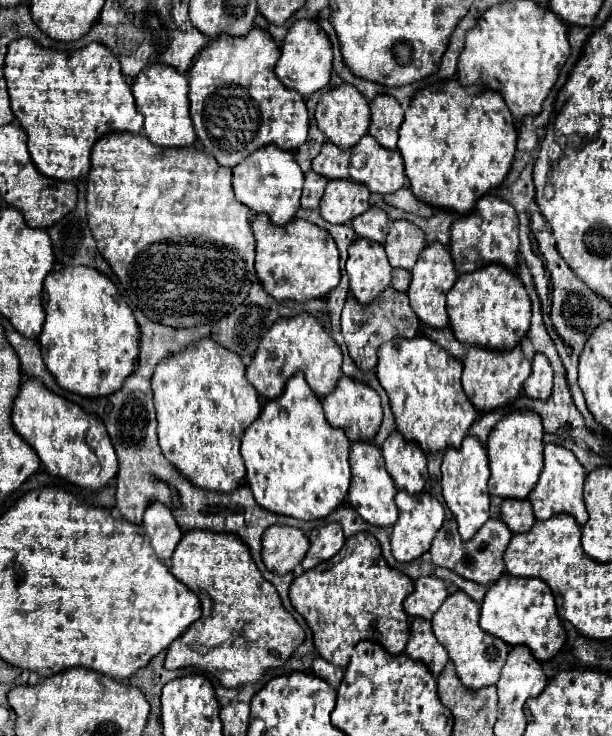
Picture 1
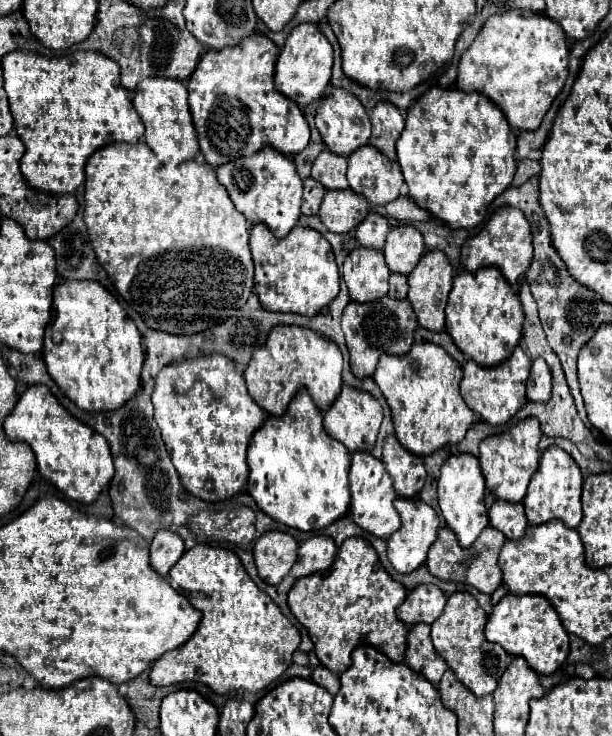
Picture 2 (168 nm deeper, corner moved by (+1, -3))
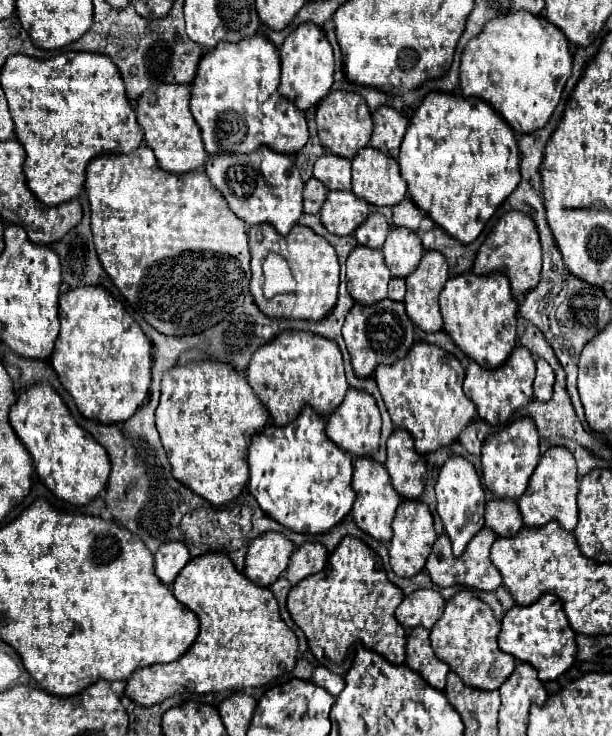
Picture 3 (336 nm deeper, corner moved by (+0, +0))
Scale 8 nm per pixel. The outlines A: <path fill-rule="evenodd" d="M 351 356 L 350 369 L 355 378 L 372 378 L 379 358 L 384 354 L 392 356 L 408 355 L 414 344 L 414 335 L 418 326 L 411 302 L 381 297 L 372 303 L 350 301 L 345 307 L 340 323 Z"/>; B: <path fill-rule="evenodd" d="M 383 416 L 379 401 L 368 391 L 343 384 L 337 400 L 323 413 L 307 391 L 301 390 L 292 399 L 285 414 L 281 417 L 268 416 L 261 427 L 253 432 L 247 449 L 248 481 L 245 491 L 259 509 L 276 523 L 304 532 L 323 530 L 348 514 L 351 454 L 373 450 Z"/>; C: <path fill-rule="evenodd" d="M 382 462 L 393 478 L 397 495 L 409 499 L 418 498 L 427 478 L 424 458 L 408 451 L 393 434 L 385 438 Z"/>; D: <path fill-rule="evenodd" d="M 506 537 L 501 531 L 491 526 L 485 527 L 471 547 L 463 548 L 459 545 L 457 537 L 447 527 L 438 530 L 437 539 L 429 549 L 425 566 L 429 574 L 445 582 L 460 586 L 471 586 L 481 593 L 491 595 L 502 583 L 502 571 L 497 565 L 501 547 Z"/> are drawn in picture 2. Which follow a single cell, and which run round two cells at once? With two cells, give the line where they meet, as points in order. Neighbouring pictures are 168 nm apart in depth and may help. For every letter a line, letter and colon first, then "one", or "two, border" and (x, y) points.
A: one
B: two, border (323, 413), (322, 426), (324, 430), (339, 441), (350, 454)
C: one
D: one

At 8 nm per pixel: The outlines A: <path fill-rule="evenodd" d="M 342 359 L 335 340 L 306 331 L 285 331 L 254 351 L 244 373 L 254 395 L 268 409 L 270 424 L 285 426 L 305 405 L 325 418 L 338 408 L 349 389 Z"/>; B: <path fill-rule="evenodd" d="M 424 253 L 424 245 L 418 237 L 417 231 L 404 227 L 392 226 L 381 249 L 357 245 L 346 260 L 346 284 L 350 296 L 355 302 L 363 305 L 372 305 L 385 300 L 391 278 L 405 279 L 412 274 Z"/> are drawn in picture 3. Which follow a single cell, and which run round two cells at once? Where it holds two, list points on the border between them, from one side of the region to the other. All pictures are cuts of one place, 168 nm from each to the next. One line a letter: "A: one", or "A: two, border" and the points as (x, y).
A: one
B: two, border (381, 249), (385, 266), (393, 276)

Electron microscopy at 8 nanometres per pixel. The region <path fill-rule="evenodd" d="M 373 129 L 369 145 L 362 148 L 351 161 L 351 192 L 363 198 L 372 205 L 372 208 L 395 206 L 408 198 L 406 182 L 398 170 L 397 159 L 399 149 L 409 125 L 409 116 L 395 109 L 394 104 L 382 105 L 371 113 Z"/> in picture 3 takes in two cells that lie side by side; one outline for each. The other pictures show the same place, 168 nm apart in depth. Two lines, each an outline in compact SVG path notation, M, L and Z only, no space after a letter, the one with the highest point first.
M394 104L382 105L371 115L373 129L369 146L398 159L400 143L409 125L409 116L397 111Z
M369 145L362 148L351 161L351 192L369 202L374 209L379 206L392 207L408 198L406 182L398 170L397 159Z

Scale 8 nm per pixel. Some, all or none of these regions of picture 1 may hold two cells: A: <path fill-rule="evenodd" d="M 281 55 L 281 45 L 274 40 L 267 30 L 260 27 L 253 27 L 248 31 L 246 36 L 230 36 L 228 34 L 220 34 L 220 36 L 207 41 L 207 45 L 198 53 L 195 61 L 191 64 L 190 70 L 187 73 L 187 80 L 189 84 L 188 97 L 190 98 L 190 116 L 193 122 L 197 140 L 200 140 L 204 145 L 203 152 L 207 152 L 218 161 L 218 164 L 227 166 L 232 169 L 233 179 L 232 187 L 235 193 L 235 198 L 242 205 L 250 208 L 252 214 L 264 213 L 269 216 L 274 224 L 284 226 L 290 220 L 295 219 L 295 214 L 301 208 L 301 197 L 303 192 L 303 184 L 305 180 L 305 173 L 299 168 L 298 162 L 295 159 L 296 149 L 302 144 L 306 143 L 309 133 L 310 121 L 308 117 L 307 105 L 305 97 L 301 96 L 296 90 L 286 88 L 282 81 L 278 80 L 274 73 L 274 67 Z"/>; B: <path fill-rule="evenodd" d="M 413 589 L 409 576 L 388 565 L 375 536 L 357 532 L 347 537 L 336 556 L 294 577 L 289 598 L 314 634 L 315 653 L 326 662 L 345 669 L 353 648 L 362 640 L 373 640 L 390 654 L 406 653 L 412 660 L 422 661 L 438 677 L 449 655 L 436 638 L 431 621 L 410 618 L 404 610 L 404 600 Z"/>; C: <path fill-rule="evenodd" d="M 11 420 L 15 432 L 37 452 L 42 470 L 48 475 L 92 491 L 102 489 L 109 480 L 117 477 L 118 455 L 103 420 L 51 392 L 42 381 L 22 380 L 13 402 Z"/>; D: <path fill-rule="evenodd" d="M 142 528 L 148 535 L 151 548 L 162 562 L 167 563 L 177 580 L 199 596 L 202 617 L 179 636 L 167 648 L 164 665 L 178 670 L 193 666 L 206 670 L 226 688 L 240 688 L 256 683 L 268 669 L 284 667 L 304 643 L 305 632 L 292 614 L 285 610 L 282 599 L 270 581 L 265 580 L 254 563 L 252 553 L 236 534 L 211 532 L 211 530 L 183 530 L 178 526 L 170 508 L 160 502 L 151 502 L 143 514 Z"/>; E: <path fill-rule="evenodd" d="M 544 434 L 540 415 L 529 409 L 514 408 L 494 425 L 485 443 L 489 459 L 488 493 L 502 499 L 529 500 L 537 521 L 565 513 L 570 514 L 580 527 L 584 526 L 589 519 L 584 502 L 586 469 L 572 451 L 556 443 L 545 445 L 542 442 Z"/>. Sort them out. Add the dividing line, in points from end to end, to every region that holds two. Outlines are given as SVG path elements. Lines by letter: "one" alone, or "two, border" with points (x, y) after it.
A: two, border (293, 152), (283, 149), (275, 143), (268, 143), (259, 147), (230, 168)
B: two, border (410, 618), (409, 636), (403, 649), (404, 652)
C: one
D: two, border (183, 532), (173, 549), (168, 563)
E: two, border (544, 444), (542, 451), (543, 465), (537, 482), (527, 493), (527, 498)

